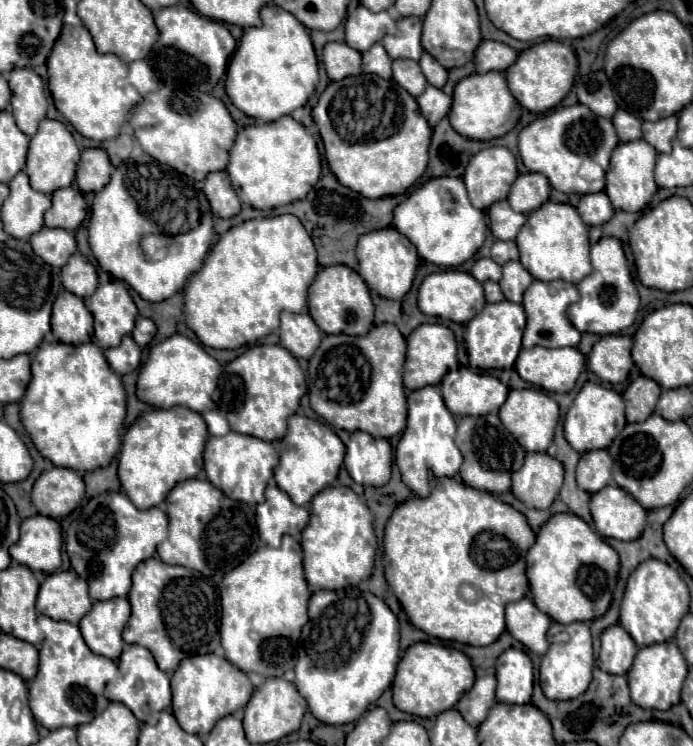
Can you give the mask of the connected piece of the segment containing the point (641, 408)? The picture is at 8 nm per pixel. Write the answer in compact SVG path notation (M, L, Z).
M638 376L634 382L630 382L630 386L624 392L626 420L628 422L646 420L654 412L660 392L662 392L660 386L646 376Z

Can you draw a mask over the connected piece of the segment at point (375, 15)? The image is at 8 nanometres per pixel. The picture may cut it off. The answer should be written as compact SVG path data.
M358 6L346 20L346 44L358 52L366 52L372 44L380 42L384 34L396 34L396 20L384 12L370 12Z

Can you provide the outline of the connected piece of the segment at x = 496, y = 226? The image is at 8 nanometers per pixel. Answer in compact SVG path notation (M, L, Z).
M506 200L492 204L488 208L488 218L490 218L490 230L498 240L514 240L518 230L526 222L526 216L514 212Z

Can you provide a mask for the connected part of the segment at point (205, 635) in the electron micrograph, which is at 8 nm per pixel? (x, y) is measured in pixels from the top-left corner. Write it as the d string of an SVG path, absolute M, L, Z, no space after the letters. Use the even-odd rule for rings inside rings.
M148 558L144 562L140 562L132 574L132 590L128 594L128 602L132 604L132 616L128 620L128 626L122 634L124 642L128 644L140 644L146 646L158 668L166 674L172 674L180 660L184 660L186 656L196 656L196 654L208 654L208 652L216 652L220 648L220 616L222 616L222 608L220 608L220 588L216 586L214 580L202 576L196 570L184 568L184 566L168 566L164 564L160 558Z

